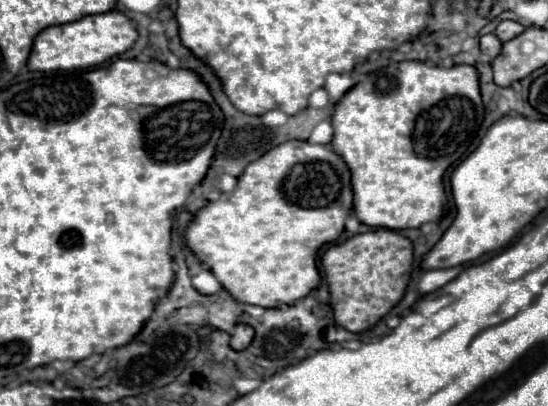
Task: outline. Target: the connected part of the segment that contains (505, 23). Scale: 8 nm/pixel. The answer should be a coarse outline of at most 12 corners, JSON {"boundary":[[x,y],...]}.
{"boundary":[[502,20],[494,34],[500,42],[512,40],[524,32],[514,20]]}

